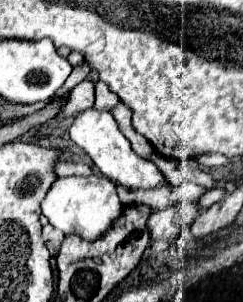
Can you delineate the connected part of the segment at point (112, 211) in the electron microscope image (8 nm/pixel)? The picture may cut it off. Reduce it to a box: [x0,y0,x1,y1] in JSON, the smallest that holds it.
[42,174,124,240]

